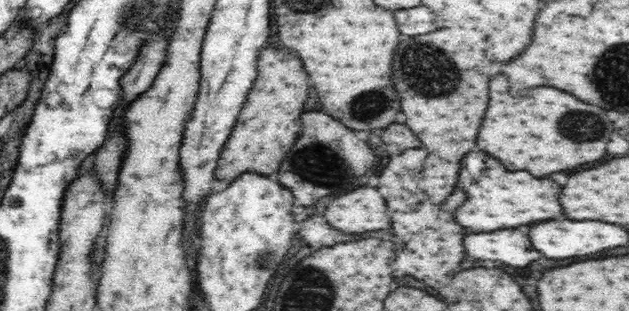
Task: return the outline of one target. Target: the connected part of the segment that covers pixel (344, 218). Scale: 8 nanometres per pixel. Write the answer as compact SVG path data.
M357 188L349 194L331 200L324 216L325 220L331 222L331 226L347 234L361 234L389 228L385 200L373 188Z

